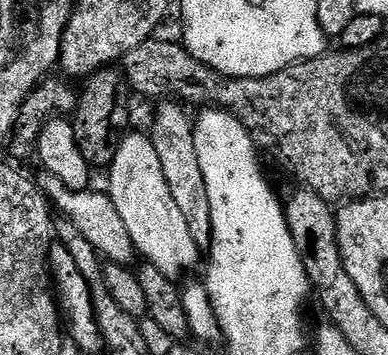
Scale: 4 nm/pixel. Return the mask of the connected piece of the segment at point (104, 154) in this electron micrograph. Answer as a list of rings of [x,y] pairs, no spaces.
[[[103,68],[85,79],[80,90],[78,108],[72,115],[79,145],[95,167],[106,168],[114,161],[118,146],[127,133],[126,125],[130,122],[130,106],[126,103],[128,86],[123,71],[114,69],[118,68]]]

